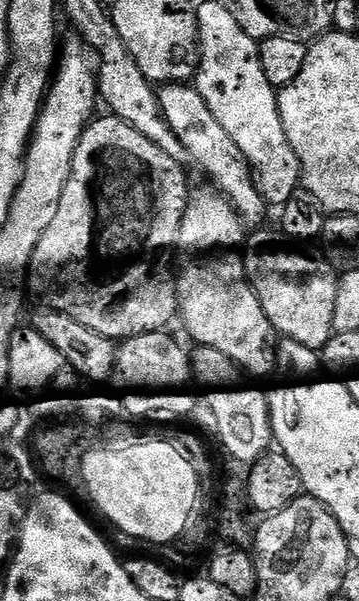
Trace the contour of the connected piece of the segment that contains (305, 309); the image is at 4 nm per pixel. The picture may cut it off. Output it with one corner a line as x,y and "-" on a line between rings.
266,231
249,236
244,247
246,278
250,280
256,297
275,331
282,339
291,339
315,353
334,334
334,313
336,311
336,289
339,276
325,258
317,259
306,251
285,247
281,238
270,239

